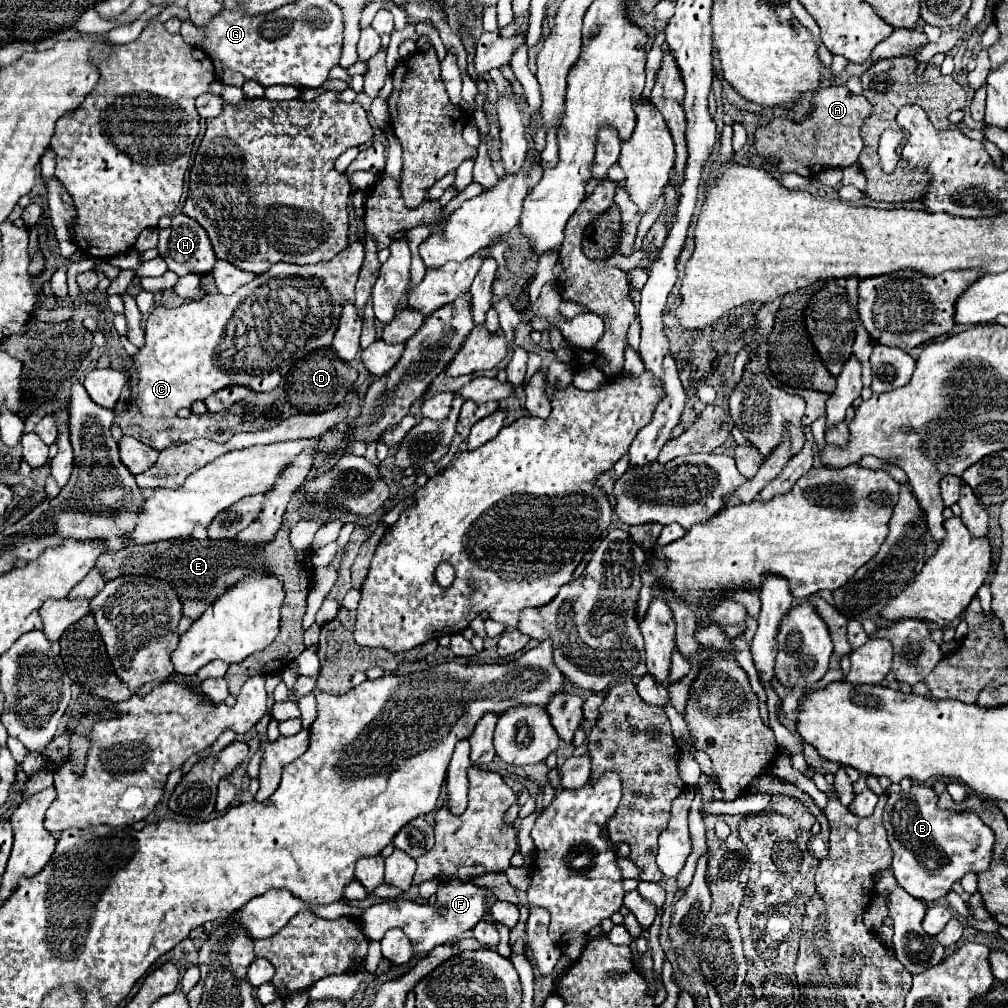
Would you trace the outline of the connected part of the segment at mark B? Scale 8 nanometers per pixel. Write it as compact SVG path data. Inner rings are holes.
M913 784L909 792L899 792L899 794L889 794L889 800L885 804L883 812L883 824L887 828L887 838L889 844L895 852L893 856L893 876L897 884L911 894L913 898L919 900L937 900L945 896L947 892L953 890L953 884L963 878L963 874L973 872L985 872L989 870L989 862L993 856L993 846L995 846L995 834L989 826L983 824L983 820L975 812L953 812L953 810L941 810L937 806L937 794L929 786Z

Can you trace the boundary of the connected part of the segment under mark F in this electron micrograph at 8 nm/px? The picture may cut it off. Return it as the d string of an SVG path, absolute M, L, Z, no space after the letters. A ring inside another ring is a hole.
M441 882L437 888L437 902L435 904L417 904L409 900L383 900L367 908L361 916L363 932L369 940L380 941L385 932L392 928L399 928L411 938L417 954L427 954L439 944L447 944L459 938L463 932L471 930L487 912L487 896L491 888L475 886L473 882Z

